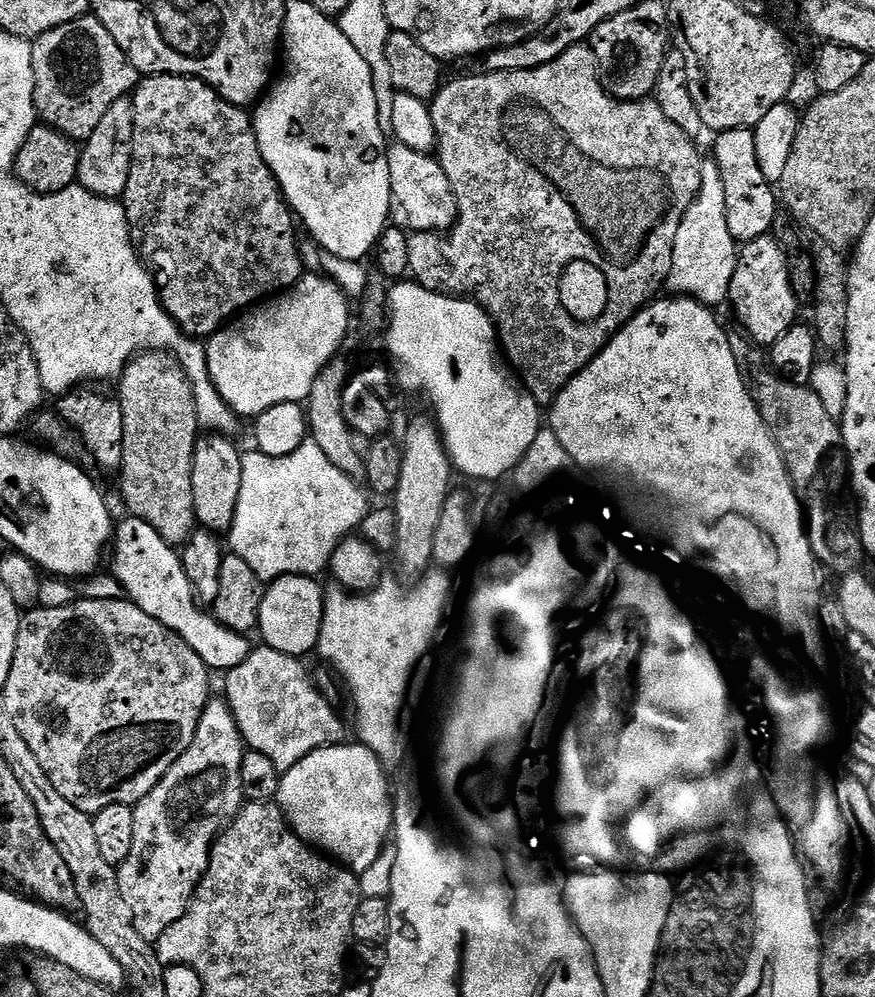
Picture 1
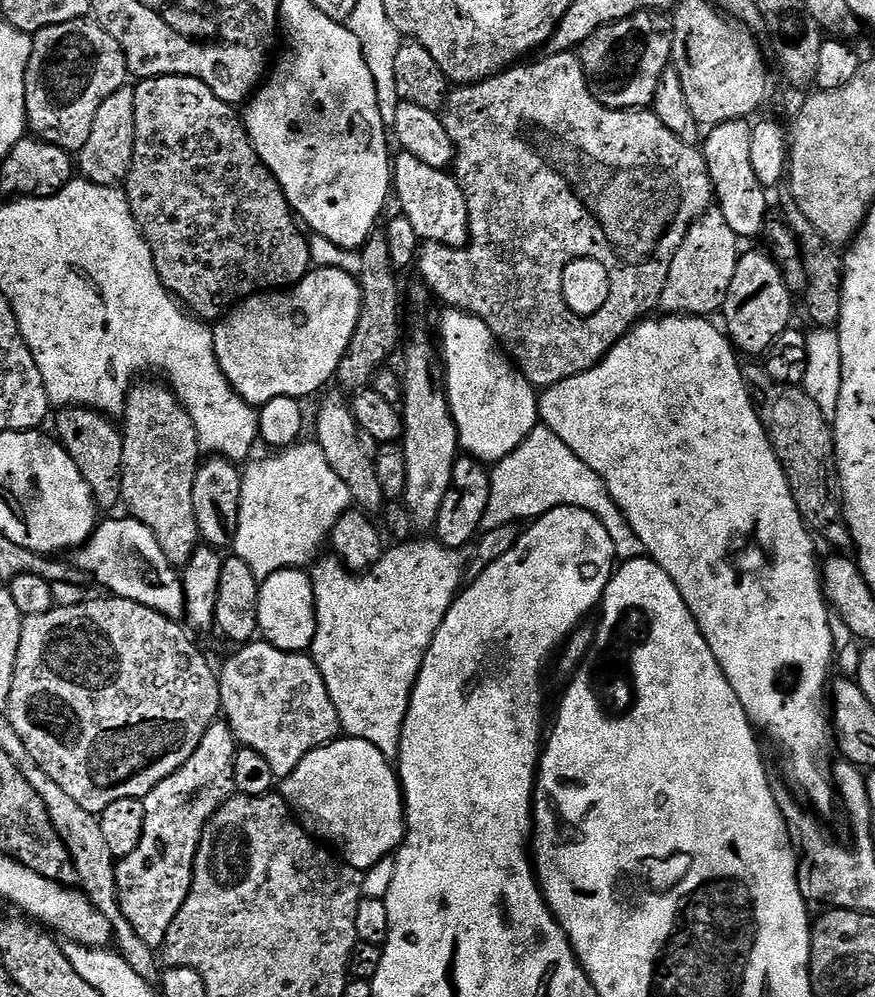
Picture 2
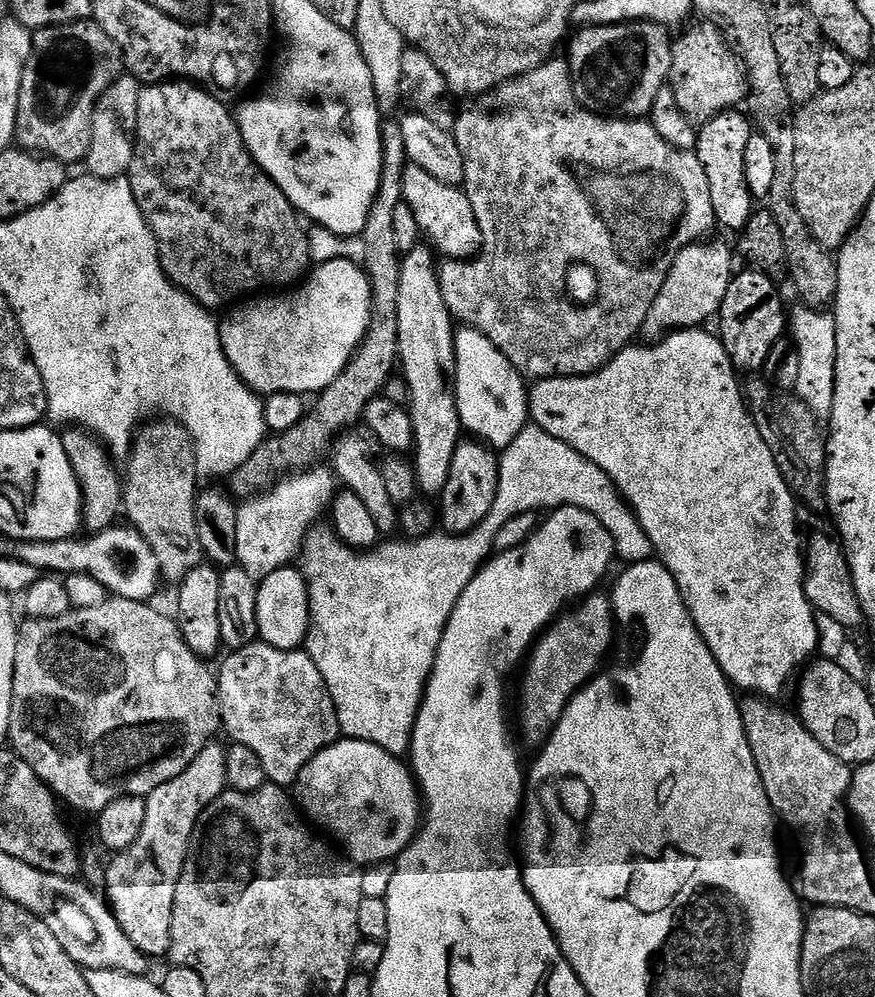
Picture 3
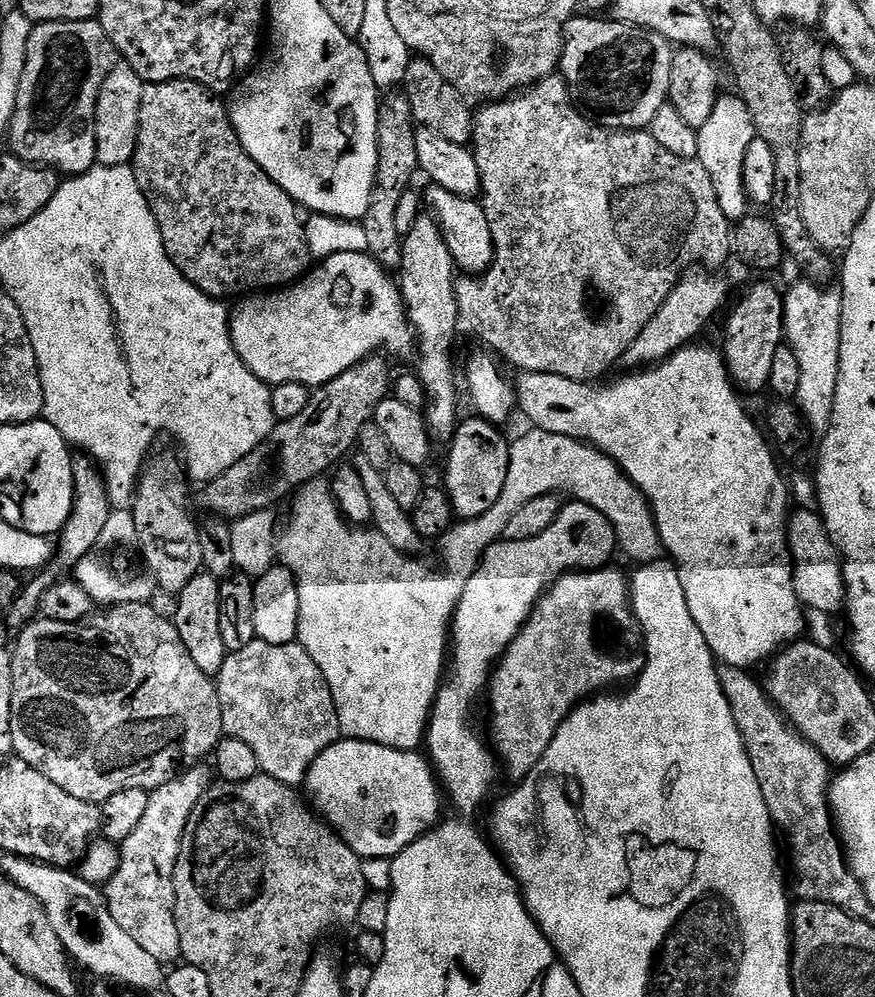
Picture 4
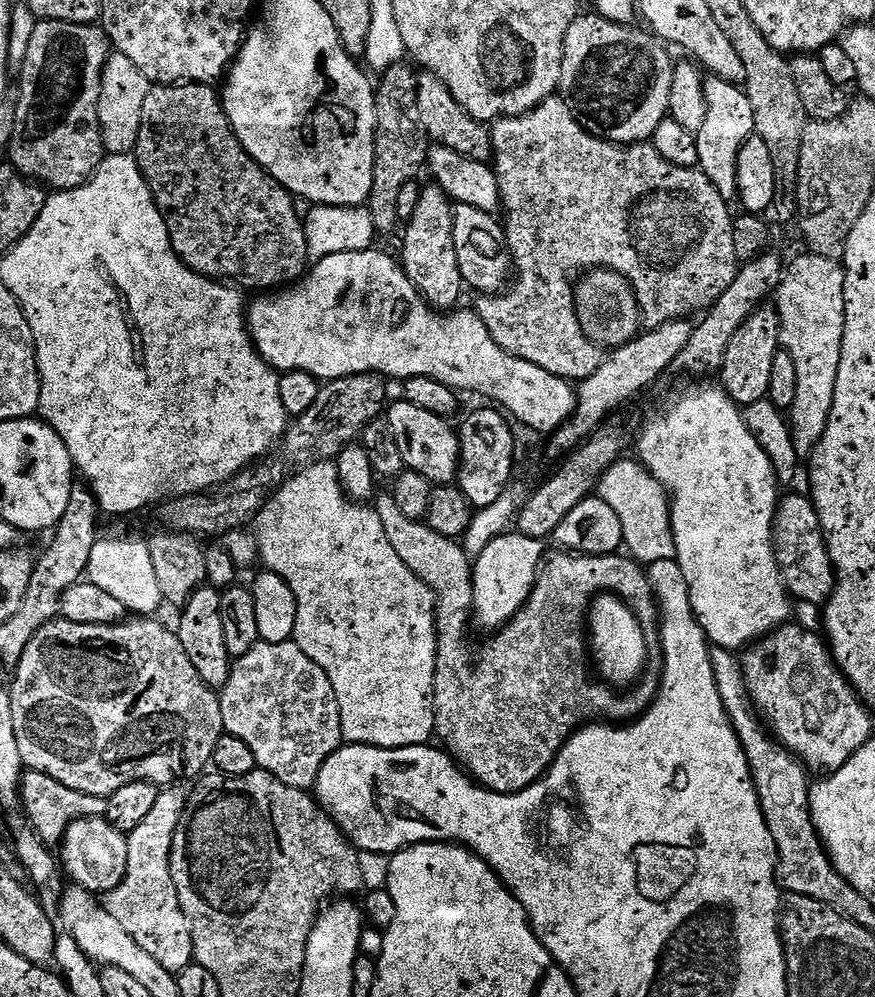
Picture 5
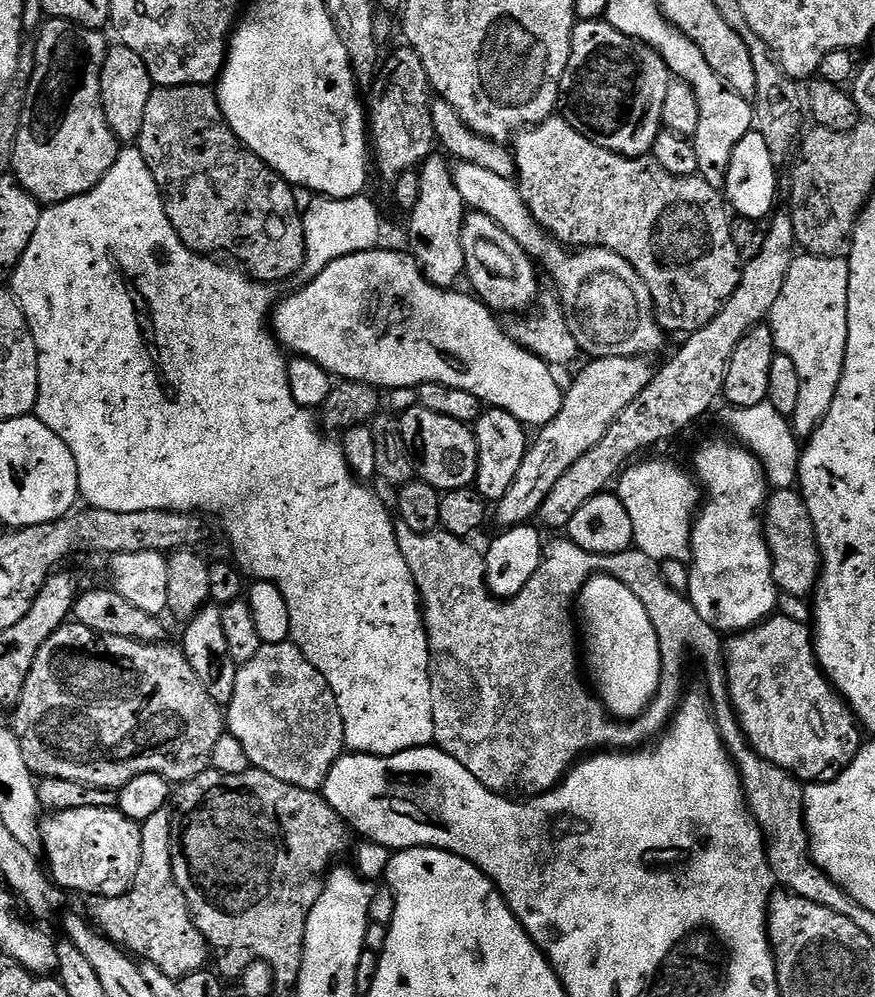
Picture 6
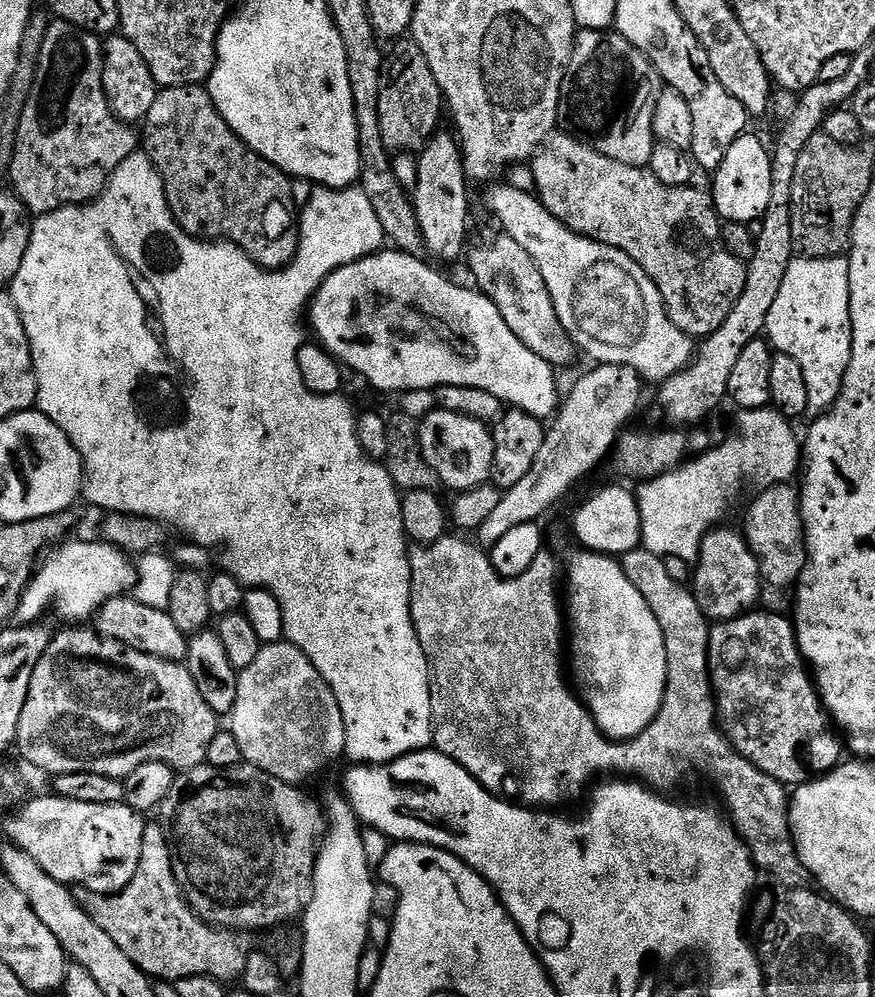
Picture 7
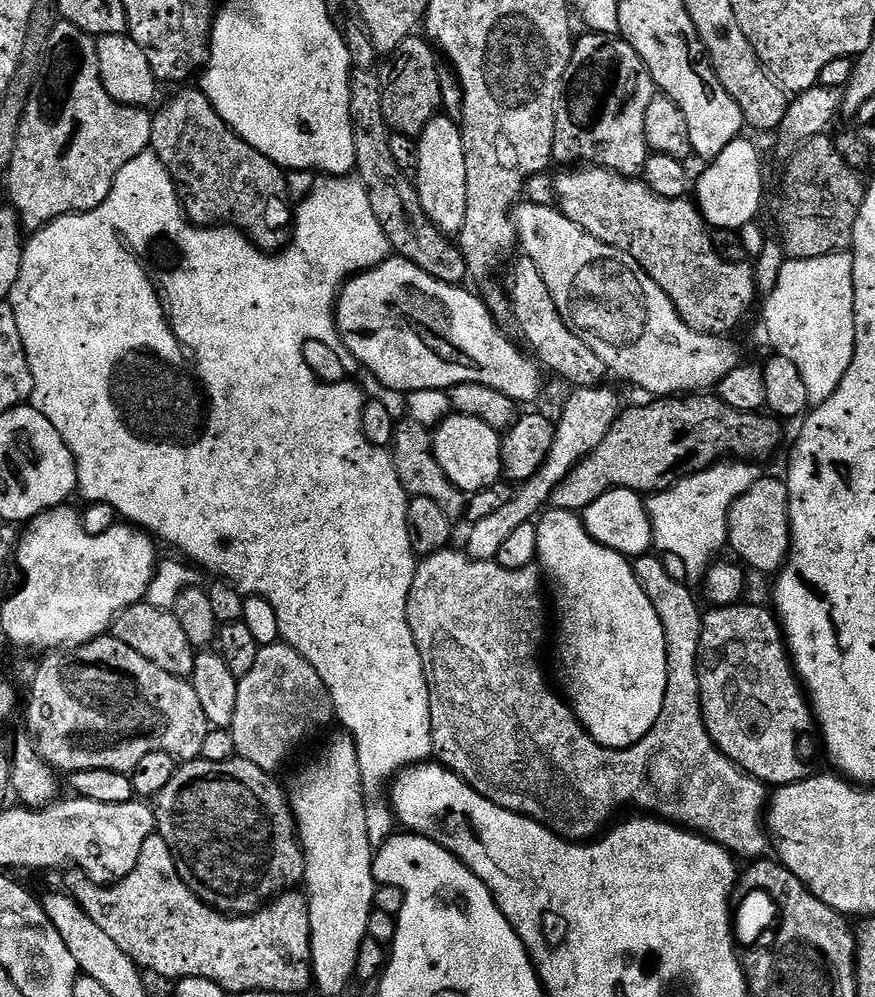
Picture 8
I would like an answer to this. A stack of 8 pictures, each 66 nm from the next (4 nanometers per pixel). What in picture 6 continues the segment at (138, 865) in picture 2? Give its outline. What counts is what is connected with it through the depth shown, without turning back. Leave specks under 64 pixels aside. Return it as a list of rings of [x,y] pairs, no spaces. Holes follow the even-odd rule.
[[[165,810],[152,815],[143,821],[140,829],[142,834],[142,862],[138,866],[138,874],[132,883],[132,889],[121,896],[98,896],[87,901],[91,923],[99,928],[107,939],[124,949],[125,952],[141,961],[148,961],[162,970],[163,974],[180,981],[186,974],[205,971],[210,960],[210,949],[206,938],[198,930],[192,911],[188,908],[186,898],[174,878],[172,869],[172,814]]]

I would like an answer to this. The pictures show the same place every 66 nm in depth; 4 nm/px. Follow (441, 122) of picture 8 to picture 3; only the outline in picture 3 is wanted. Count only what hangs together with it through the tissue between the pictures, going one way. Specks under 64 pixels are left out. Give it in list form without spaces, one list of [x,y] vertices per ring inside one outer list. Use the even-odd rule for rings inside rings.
[[[428,246],[410,250],[401,259],[398,278],[398,350],[408,386],[406,407],[412,417],[416,487],[428,498],[439,497],[443,492],[450,478],[454,450],[462,439],[456,405],[457,331],[442,296],[437,253]]]

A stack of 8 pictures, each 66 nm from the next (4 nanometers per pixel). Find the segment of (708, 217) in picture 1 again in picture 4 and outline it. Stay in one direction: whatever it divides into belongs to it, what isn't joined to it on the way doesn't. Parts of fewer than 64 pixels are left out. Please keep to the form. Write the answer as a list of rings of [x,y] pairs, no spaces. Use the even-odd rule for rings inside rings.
[[[696,270],[681,278],[666,302],[662,302],[658,314],[646,322],[644,329],[637,332],[635,340],[628,345],[622,356],[623,363],[632,364],[628,366],[651,366],[672,356],[679,348],[691,345],[695,341],[692,339],[715,318],[716,311],[728,296],[727,286],[716,276],[719,275]]]

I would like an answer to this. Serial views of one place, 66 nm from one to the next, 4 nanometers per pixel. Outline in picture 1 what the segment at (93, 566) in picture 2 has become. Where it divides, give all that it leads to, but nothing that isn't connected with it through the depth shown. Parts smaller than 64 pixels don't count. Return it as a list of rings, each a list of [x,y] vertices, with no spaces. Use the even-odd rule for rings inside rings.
[[[133,515],[127,519],[115,525],[114,539],[110,544],[112,572],[117,582],[124,587],[123,595],[146,610],[150,618],[162,622],[162,626],[182,637],[186,646],[190,646],[190,650],[194,650],[194,654],[198,654],[198,658],[202,658],[210,670],[216,671],[217,668],[220,674],[227,674],[248,656],[249,637],[222,626],[211,611],[201,607],[196,593],[192,591],[190,578],[186,578],[179,551],[168,544],[166,538],[162,538],[162,534],[150,526],[150,522],[142,522]]]

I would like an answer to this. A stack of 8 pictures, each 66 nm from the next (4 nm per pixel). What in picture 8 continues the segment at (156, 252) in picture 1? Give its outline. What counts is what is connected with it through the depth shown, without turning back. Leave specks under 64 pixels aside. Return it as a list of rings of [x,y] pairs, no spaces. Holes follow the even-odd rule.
[[[184,86],[179,89],[177,96],[172,96],[160,109],[155,109],[152,117],[152,143],[151,151],[156,153],[156,157],[162,162],[162,166],[166,166],[166,170],[170,174],[170,178],[176,187],[176,195],[180,197],[180,205],[184,208],[184,215],[191,223],[197,226],[227,226],[229,228],[237,228],[239,232],[243,232],[253,244],[262,252],[275,254],[287,245],[290,239],[289,228],[294,220],[294,204],[288,201],[288,180],[285,169],[275,164],[266,154],[262,154],[258,150],[254,150],[254,146],[250,146],[250,142],[246,142],[240,137],[232,127],[227,124],[218,114],[218,110],[214,110],[214,106],[210,102],[210,98],[206,98],[206,94],[199,87],[188,88],[192,86]]]

